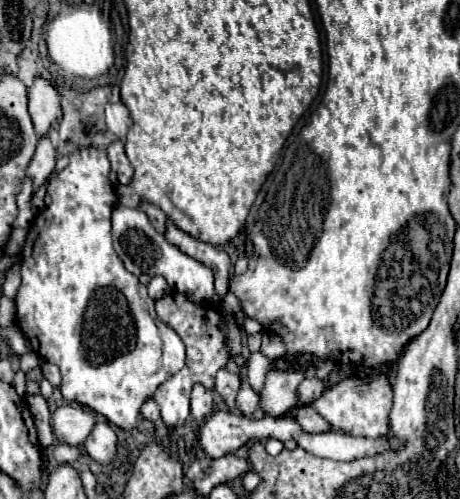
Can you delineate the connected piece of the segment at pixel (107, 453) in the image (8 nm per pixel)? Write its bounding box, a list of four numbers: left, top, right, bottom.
[85,422,117,464]

